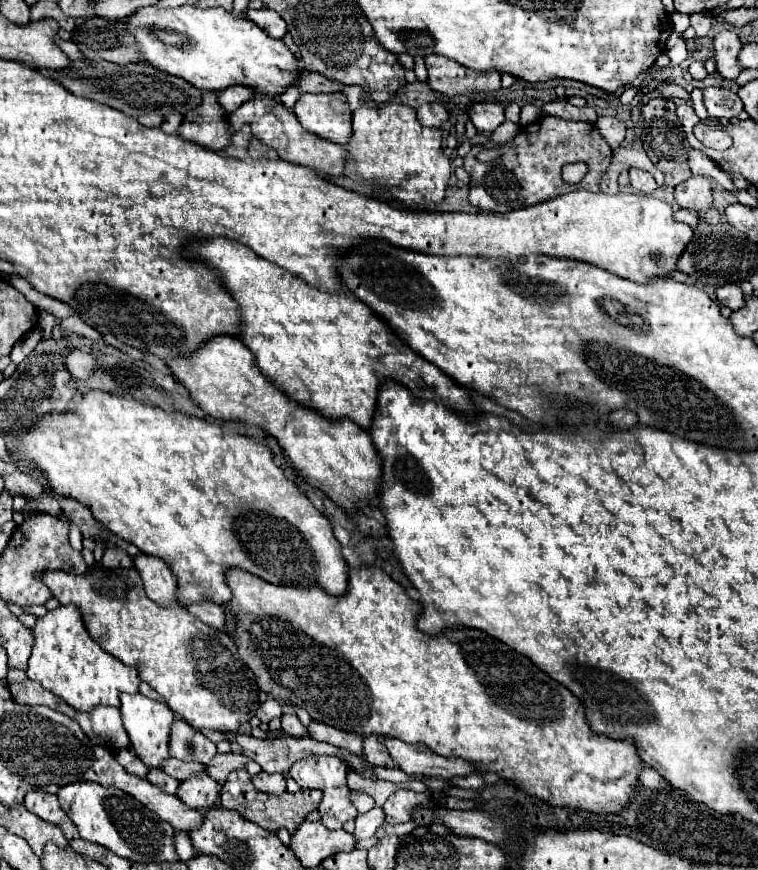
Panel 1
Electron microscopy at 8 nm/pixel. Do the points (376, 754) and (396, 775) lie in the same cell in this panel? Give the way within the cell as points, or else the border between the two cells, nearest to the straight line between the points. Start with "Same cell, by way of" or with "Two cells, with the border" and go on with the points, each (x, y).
Two cells, with the border (369, 763), (374, 766), (381, 766), (386, 768), (393, 768), (396, 766)

